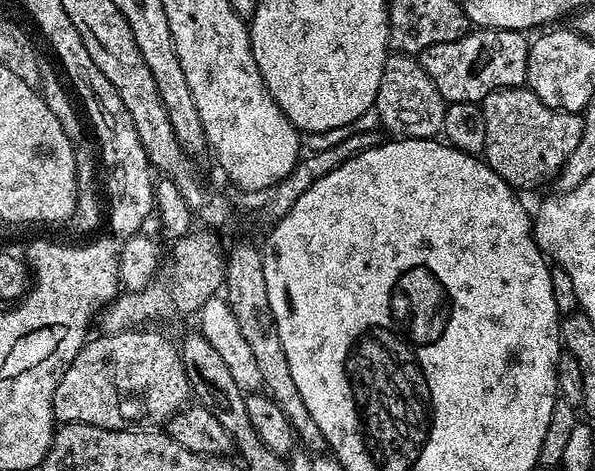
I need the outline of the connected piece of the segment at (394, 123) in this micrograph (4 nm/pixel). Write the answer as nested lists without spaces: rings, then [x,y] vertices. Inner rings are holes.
[[[391,55],[388,56],[387,62],[385,63],[385,71],[381,75],[381,87],[377,91],[377,99],[375,100],[373,109],[374,112],[379,115],[379,124],[385,130],[388,129],[388,134],[394,135],[396,138],[402,139],[404,137],[426,137],[428,139],[435,139],[442,134],[443,124],[445,123],[445,111],[447,110],[448,102],[444,101],[443,97],[437,91],[437,87],[433,83],[433,79],[429,79],[429,75],[425,75],[422,65],[419,64],[418,60],[411,55]]]

